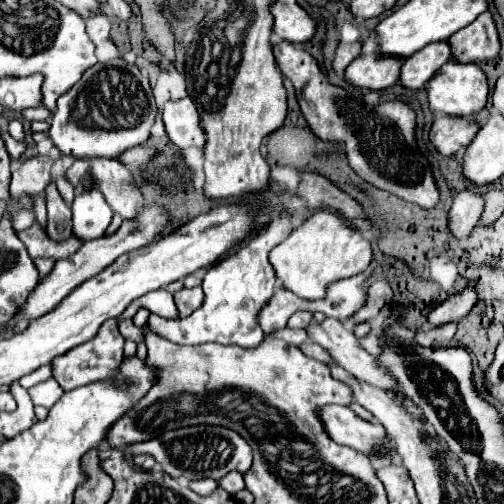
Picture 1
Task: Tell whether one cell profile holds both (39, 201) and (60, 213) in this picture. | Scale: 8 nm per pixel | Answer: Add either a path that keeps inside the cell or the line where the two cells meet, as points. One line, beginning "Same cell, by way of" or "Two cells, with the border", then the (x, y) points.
Two cells, with the border (45, 195), (46, 208), (48, 210), (48, 224), (46, 224), (45, 230)

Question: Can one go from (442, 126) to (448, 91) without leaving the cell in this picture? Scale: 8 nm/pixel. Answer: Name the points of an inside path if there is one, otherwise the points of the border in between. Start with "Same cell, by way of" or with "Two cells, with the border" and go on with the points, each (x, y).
Two cells, with the border (433, 113), (441, 112), (442, 114), (451, 117), (472, 118)

